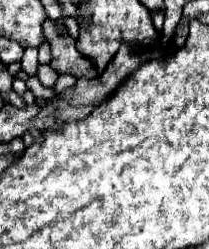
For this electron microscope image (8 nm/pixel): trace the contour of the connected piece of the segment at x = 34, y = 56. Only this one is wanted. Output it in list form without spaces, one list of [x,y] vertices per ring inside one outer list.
[[[26,48],[21,61],[22,70],[28,75],[34,76],[37,72],[38,50],[37,48]]]

